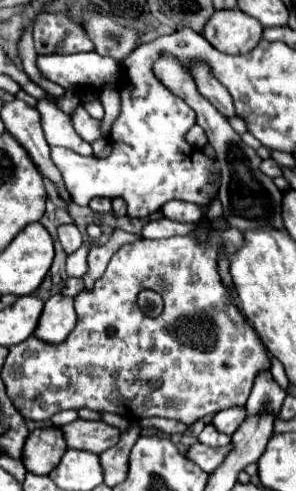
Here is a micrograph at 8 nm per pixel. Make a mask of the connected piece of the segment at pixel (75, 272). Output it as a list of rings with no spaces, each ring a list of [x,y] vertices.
[[[82,245],[76,253],[68,255],[66,271],[68,271],[70,277],[84,277],[86,275],[86,271],[88,271],[86,257],[88,257],[88,245]]]

